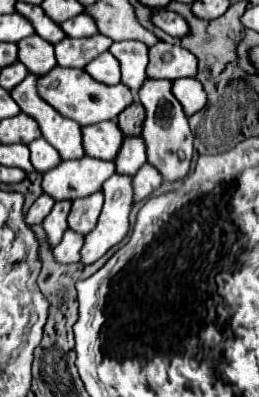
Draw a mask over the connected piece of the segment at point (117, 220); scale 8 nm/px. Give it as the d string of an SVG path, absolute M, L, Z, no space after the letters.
M113 174L103 186L103 210L93 232L87 234L81 248L81 262L97 262L109 248L119 244L129 232L129 212L133 206L131 178Z

